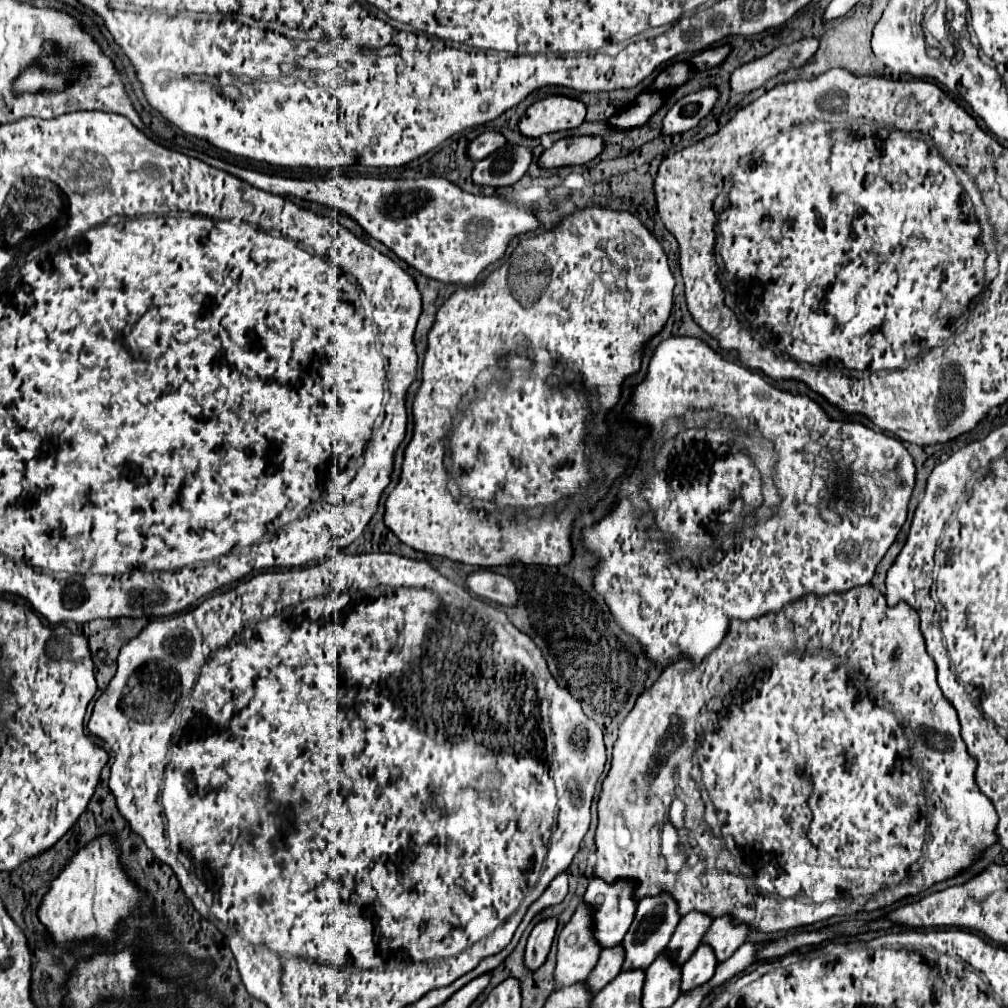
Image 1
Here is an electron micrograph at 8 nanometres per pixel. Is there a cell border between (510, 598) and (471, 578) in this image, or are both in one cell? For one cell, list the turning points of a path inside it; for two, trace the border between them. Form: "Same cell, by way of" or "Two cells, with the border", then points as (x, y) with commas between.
Same cell, by way of (489, 594)

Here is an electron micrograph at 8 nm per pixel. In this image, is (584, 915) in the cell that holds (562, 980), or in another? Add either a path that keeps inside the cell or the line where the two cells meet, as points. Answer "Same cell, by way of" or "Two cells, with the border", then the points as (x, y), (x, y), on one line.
Same cell, by way of (579, 943)

